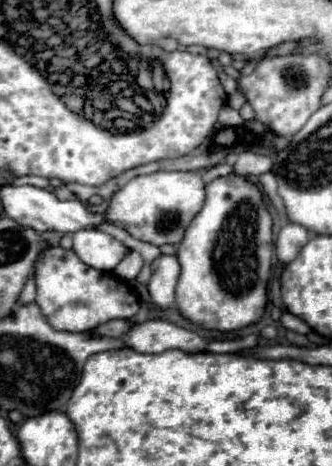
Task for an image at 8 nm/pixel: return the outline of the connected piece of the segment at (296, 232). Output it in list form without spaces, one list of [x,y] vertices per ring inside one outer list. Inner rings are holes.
[[[293,222],[285,224],[275,242],[277,258],[283,264],[293,262],[293,258],[297,258],[297,254],[301,252],[301,246],[305,246],[305,242],[309,242],[309,232],[303,226],[297,226]]]

